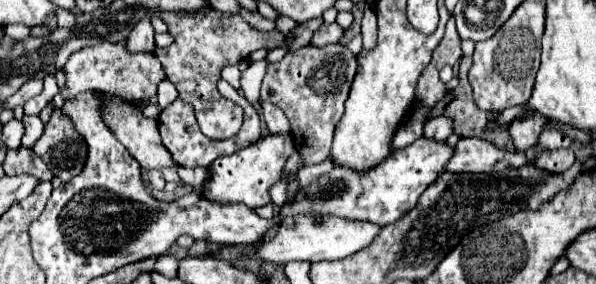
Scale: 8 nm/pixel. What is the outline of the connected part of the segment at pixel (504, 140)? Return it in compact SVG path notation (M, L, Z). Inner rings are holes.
M460 73L460 83L456 89L446 93L446 99L436 103L430 111L430 119L444 115L454 121L452 129L458 137L480 137L486 139L500 149L514 151L514 143L508 135L508 125L498 127L494 125L496 113L482 113L474 99L472 99L472 87L468 83L468 73Z

